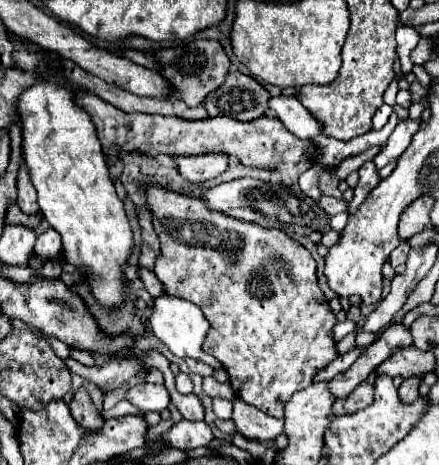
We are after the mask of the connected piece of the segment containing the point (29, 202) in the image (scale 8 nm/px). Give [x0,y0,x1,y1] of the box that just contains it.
[18,168,40,216]

